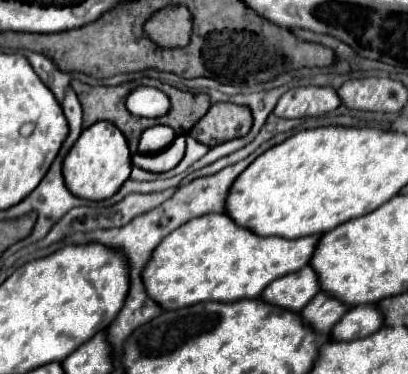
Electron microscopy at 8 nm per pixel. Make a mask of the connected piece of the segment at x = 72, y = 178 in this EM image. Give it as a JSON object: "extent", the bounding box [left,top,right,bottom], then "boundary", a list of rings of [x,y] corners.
{"extent":[63,121,131,201],"boundary":[[[97,121],[91,127],[83,129],[79,141],[73,145],[73,149],[65,155],[63,161],[63,177],[67,189],[77,197],[91,201],[111,197],[123,185],[129,173],[131,173],[131,153],[127,141],[123,133],[109,121]]]}

